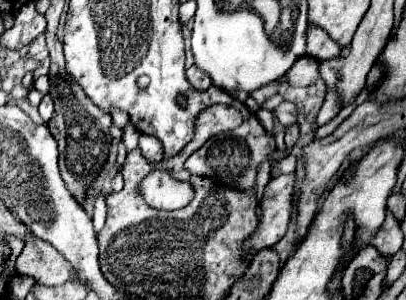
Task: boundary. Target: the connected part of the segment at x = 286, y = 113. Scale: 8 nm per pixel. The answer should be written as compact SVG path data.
M281 102L277 108L275 108L275 118L283 124L283 126L289 126L293 122L297 122L297 110L295 110L295 104L291 102Z

